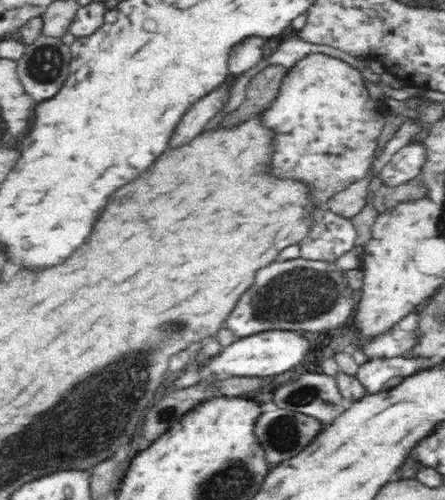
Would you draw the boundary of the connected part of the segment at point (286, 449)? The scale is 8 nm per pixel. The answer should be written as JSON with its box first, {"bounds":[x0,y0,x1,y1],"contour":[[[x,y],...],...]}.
{"bounds":[254,409,323,467],"contour":[[[276,409],[276,411],[261,412],[254,423],[254,438],[262,448],[264,460],[272,467],[278,466],[280,463],[295,457],[304,447],[308,447],[310,443],[323,429],[316,418],[288,411],[287,409]]]}

